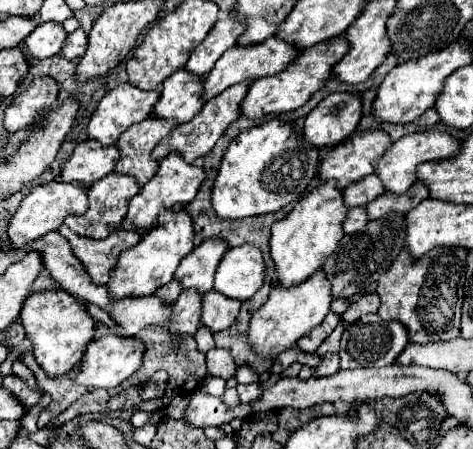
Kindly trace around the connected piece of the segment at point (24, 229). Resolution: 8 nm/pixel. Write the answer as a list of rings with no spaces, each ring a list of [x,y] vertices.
[[[53,180],[49,184],[33,188],[31,194],[23,198],[21,206],[9,220],[7,236],[13,248],[23,248],[27,242],[41,238],[51,230],[57,230],[63,224],[67,214],[83,214],[85,210],[87,210],[87,188],[83,188],[81,184],[65,184],[65,182]]]

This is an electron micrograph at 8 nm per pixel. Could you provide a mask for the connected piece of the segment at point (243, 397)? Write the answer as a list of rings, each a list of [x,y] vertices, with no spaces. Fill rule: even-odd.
[[[253,382],[253,384],[237,384],[236,390],[241,402],[253,402],[257,400],[259,392],[261,392],[261,382]]]

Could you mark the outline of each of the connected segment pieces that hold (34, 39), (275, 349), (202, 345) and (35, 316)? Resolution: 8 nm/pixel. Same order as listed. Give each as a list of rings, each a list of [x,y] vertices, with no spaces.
[[[41,22],[25,40],[23,46],[31,58],[51,58],[61,52],[67,32],[57,22]]]
[[[317,270],[311,278],[307,278],[307,282],[301,282],[299,286],[273,288],[269,300],[251,316],[249,344],[253,352],[257,352],[261,358],[275,358],[283,350],[293,348],[301,336],[323,322],[323,318],[329,314],[331,300],[331,286],[323,270]]]
[[[203,326],[195,332],[195,340],[197,340],[197,346],[199,346],[201,352],[209,352],[211,348],[215,348],[215,344],[213,344],[213,334],[207,332]]]
[[[43,290],[31,294],[21,310],[21,324],[25,336],[33,342],[33,354],[37,364],[49,374],[59,376],[75,368],[83,356],[89,340],[93,338],[95,320],[83,310],[79,300],[65,290]]]

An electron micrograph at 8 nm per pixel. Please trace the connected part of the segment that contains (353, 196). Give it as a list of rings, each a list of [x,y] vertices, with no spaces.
[[[371,174],[351,186],[347,186],[343,190],[343,200],[345,200],[345,206],[347,208],[357,208],[357,206],[365,206],[367,202],[375,200],[377,196],[381,196],[385,190],[383,190],[383,184],[381,180]]]

